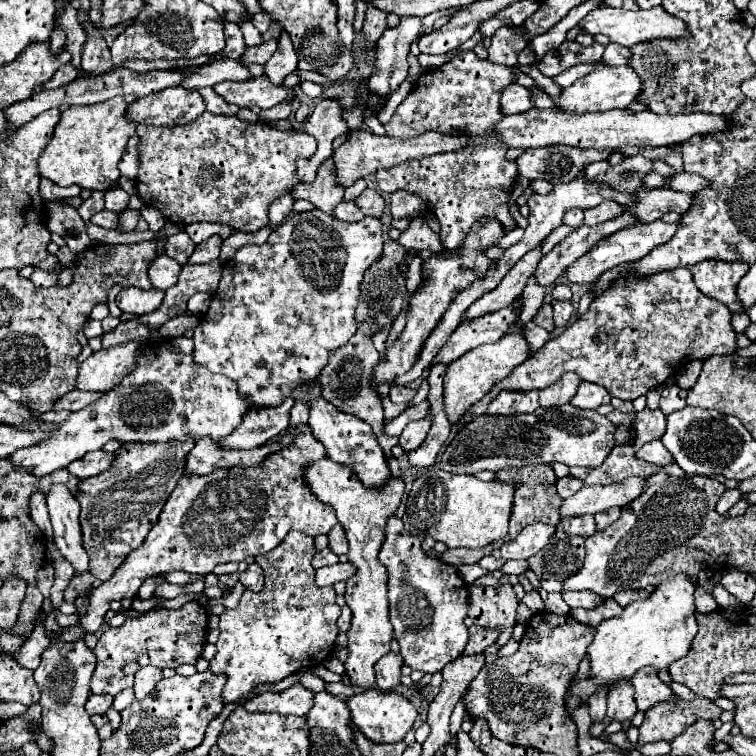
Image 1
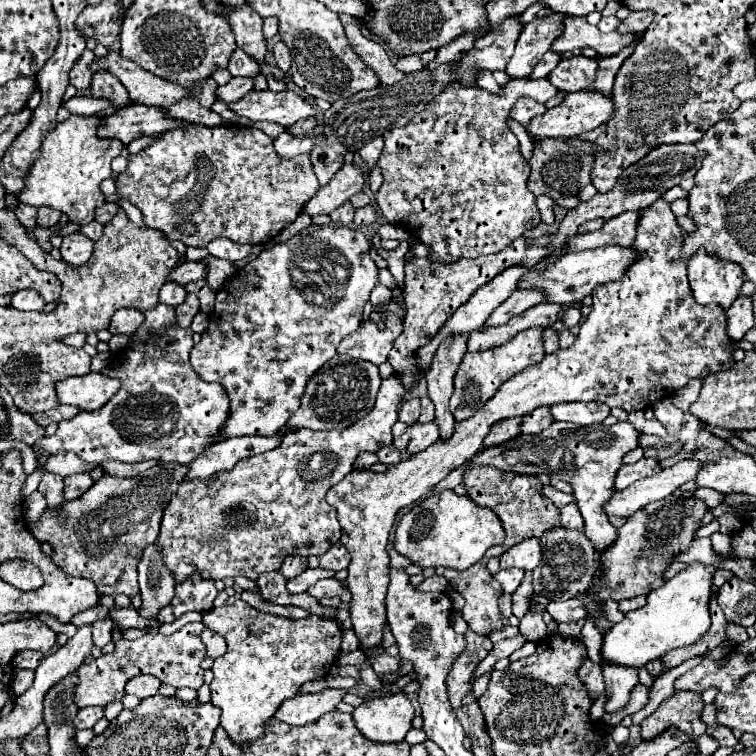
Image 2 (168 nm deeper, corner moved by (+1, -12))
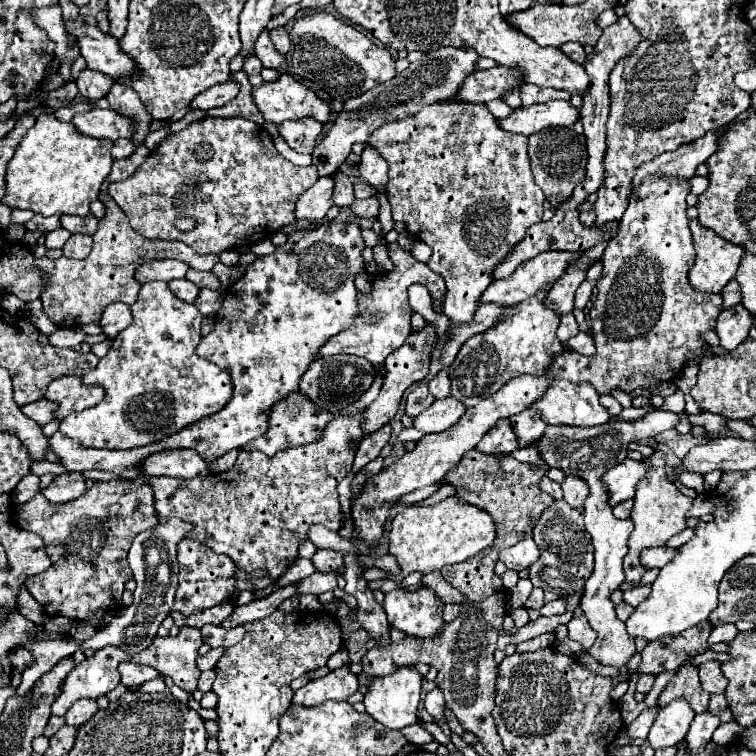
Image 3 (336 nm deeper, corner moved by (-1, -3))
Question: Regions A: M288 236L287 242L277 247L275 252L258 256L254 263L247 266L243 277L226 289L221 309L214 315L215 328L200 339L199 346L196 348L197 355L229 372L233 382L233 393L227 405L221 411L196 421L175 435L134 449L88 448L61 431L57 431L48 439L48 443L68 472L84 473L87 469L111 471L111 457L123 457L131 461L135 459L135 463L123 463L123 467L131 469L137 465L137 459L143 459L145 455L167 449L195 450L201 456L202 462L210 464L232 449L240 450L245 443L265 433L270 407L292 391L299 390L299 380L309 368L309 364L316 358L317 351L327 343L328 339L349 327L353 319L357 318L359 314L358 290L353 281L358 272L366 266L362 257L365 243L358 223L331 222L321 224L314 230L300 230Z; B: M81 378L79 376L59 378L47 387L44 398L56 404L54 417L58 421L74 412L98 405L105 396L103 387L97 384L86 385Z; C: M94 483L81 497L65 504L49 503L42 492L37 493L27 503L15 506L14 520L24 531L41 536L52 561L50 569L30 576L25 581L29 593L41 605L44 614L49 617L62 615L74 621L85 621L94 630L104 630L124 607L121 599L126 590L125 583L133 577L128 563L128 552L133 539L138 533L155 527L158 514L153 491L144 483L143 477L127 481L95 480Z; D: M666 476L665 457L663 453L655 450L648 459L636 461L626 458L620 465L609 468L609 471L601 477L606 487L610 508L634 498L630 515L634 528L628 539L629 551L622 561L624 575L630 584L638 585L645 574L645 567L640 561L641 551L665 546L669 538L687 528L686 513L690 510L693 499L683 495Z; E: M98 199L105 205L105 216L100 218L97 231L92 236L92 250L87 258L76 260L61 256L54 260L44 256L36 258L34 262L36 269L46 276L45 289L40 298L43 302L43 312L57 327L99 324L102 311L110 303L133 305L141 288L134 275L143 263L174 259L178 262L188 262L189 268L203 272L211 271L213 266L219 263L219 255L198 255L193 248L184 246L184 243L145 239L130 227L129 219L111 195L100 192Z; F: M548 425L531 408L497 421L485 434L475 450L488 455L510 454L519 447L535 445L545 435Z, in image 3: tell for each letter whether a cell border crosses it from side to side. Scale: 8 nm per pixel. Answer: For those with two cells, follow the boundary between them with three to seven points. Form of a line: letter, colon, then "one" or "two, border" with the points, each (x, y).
A: one
B: one
C: one
D: two, border (644, 460), (645, 471), (635, 485), (633, 497)
E: one
F: two, border (508, 417), (510, 426), (516, 436), (518, 447)

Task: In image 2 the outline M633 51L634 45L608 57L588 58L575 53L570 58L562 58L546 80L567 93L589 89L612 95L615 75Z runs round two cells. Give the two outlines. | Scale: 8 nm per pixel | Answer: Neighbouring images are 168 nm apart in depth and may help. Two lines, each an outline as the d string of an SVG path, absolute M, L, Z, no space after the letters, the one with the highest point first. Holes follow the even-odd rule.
M634 45L628 48L623 48L623 51L618 52L615 56L598 56L598 72L595 77L595 83L589 87L589 90L599 90L599 92L612 95L615 75L617 75L617 71L619 71L619 67L623 64L623 61L631 56L633 51Z
M575 53L570 58L562 58L546 80L563 92L582 91L595 83L598 68L597 58Z

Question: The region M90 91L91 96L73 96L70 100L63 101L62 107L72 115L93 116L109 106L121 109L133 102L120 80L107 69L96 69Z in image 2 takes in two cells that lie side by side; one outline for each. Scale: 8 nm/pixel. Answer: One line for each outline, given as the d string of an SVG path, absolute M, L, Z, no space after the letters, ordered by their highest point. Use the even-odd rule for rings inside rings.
M96 69L92 76L90 91L94 98L110 100L116 109L127 107L133 102L120 80L107 69Z
M76 95L70 100L62 102L62 107L72 115L93 116L98 115L101 110L113 106L110 100L94 98L93 96Z

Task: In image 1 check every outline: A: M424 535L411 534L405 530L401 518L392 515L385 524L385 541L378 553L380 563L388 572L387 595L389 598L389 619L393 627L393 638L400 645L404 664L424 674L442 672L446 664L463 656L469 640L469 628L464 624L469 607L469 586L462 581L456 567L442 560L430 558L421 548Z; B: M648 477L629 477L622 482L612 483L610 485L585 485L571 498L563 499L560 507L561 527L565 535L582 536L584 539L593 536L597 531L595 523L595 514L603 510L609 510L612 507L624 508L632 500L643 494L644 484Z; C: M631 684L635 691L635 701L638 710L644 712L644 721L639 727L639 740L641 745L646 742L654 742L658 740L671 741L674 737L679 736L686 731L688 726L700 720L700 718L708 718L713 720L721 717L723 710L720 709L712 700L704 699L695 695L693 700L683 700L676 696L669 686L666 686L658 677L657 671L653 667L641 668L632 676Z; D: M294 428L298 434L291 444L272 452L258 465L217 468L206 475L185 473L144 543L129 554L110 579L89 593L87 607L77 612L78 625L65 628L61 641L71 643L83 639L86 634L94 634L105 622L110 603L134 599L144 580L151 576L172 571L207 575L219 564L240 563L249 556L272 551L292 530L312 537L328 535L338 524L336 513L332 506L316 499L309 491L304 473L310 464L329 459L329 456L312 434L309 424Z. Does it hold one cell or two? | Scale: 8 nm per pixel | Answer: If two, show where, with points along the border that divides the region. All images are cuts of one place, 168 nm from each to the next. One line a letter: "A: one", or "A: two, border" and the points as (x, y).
A: one
B: two, border (594, 515), (564, 515), (561, 517)
C: two, border (678, 699), (652, 704), (644, 712)
D: one

